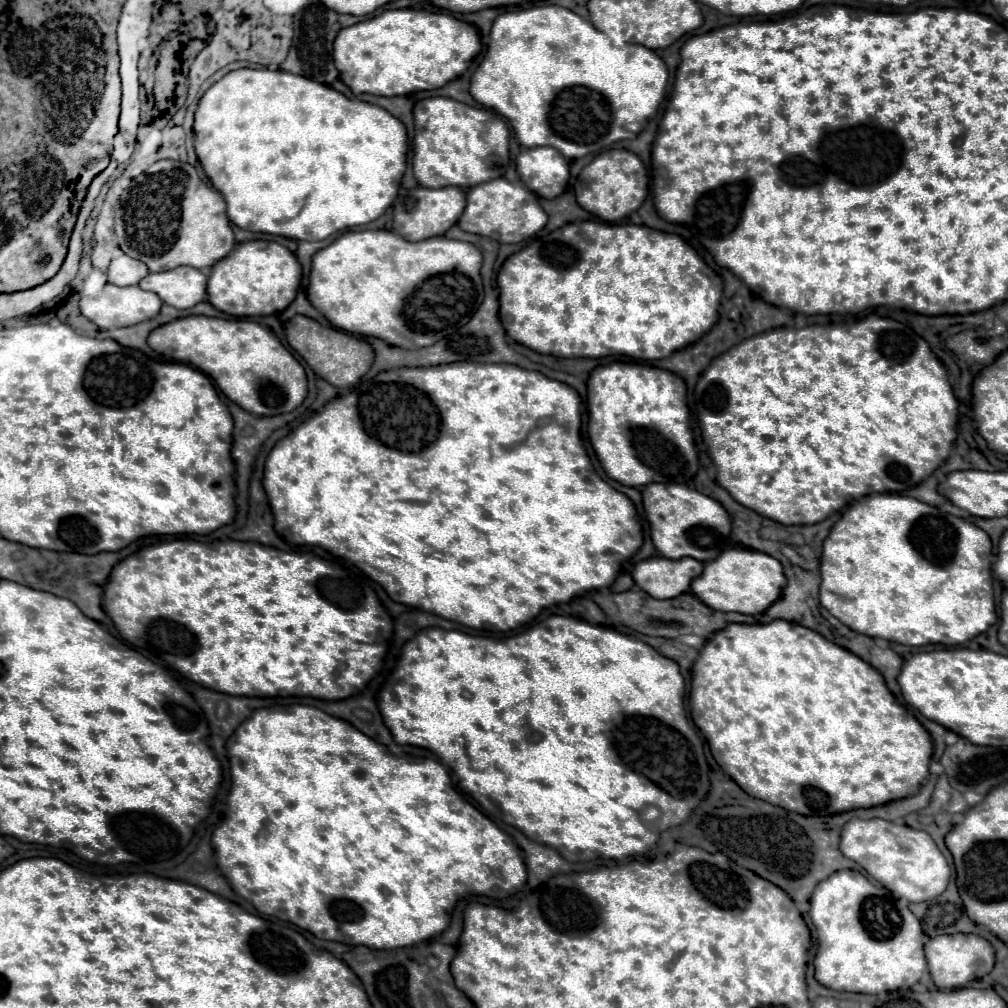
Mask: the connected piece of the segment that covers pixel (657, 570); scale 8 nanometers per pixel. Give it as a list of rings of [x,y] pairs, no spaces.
[[[650,556],[632,568],[636,586],[654,598],[676,598],[690,588],[690,582],[704,570],[702,562],[692,558],[668,560],[664,556]]]

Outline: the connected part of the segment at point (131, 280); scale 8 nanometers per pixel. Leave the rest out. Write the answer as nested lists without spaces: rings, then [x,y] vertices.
[[[130,256],[114,258],[108,266],[108,282],[116,286],[134,286],[148,276],[148,266]]]

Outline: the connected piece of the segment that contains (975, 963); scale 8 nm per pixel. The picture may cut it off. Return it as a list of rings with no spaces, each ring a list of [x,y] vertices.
[[[952,934],[930,938],[924,946],[924,952],[932,982],[938,988],[960,988],[968,980],[978,980],[994,968],[994,948],[990,946],[988,940],[976,934]]]

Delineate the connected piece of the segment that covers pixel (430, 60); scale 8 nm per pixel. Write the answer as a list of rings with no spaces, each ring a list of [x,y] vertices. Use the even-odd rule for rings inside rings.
[[[384,10],[382,14],[342,28],[334,40],[334,64],[340,78],[354,94],[406,96],[420,90],[436,90],[458,78],[482,44],[478,30],[450,14],[426,10]]]

